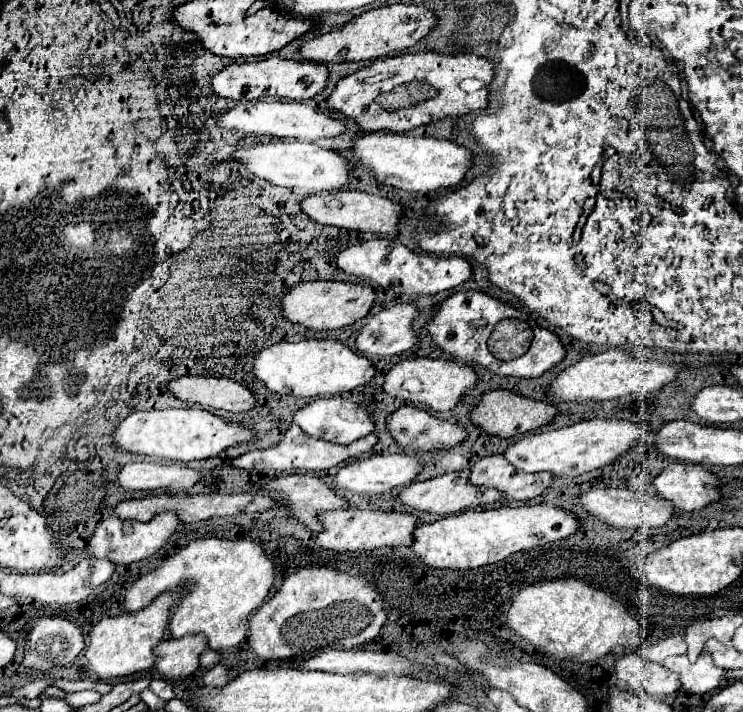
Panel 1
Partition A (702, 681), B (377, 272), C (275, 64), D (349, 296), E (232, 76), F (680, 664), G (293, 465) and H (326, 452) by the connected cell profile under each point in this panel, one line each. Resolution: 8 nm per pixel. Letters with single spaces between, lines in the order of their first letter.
A F
B
C E
D
G H

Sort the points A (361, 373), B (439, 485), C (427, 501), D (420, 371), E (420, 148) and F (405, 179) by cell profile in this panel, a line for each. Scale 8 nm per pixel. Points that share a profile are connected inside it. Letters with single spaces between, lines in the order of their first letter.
A
B C
D
E F

